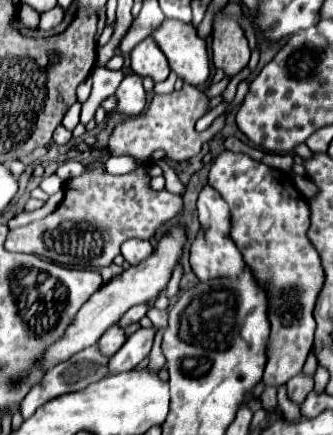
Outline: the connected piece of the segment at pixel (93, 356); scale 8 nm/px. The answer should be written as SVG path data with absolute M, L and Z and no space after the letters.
M96 345L72 355L72 359L52 367L38 383L32 385L30 393L24 397L20 411L26 419L36 411L36 407L44 405L54 395L82 391L90 383L96 383L108 375L108 357L100 353Z

